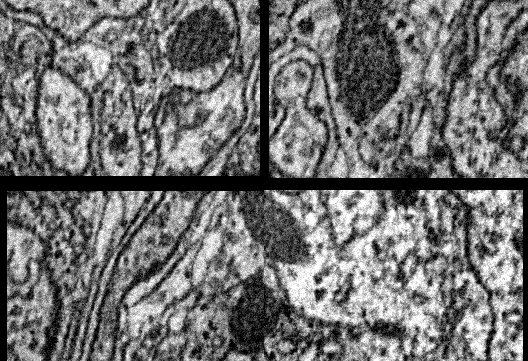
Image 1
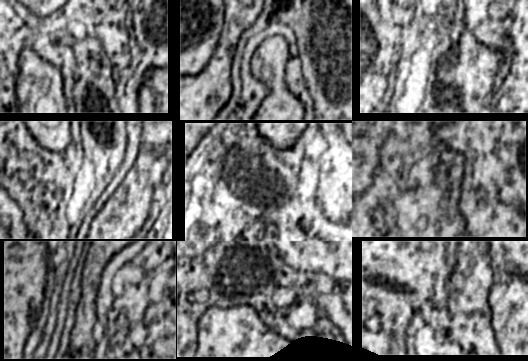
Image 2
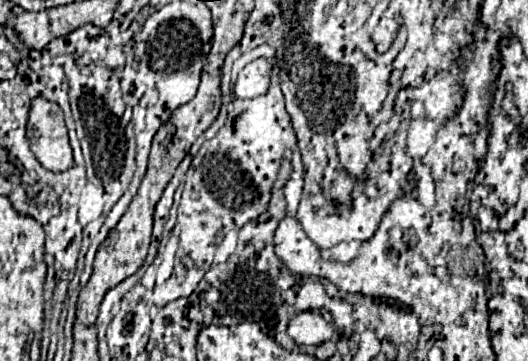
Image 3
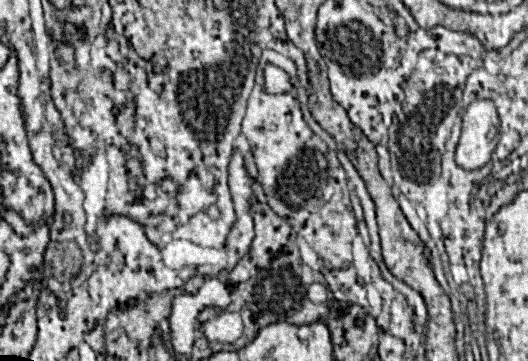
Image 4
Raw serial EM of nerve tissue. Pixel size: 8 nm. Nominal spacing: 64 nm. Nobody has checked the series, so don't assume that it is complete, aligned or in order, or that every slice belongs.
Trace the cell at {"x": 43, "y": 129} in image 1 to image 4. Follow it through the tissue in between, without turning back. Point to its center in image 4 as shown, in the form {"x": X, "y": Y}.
{"x": 475, "y": 148}

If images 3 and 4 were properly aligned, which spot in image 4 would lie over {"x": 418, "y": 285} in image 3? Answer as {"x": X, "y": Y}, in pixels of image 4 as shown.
{"x": 109, "y": 285}

